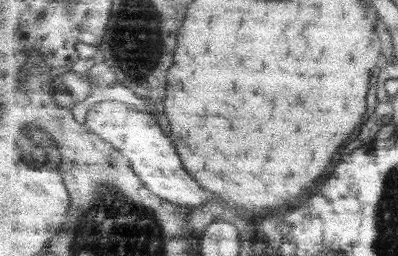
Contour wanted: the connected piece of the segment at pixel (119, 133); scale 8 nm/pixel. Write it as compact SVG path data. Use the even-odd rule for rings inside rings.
M102 102L90 109L87 118L88 124L92 124L92 131L104 136L104 140L108 140L110 144L116 144L118 151L132 160L132 167L152 192L159 194L164 200L190 209L208 203L214 204L213 195L208 194L202 184L188 174L172 138L166 134L164 126L154 114L142 113L130 107L130 103Z

